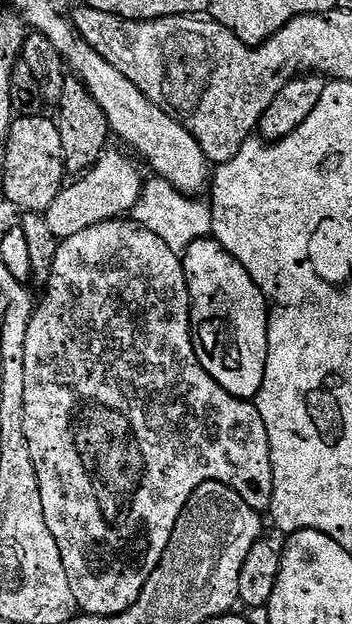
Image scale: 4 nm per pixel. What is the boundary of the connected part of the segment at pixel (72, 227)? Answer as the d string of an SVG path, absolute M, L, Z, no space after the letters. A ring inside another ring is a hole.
M106 150L99 162L86 171L83 177L72 180L70 187L69 184L62 186L55 201L51 201L51 205L43 213L43 218L51 227L51 233L55 233L59 241L75 237L75 233L83 233L83 229L91 229L91 225L128 216L139 201L143 178L127 156L113 150Z

